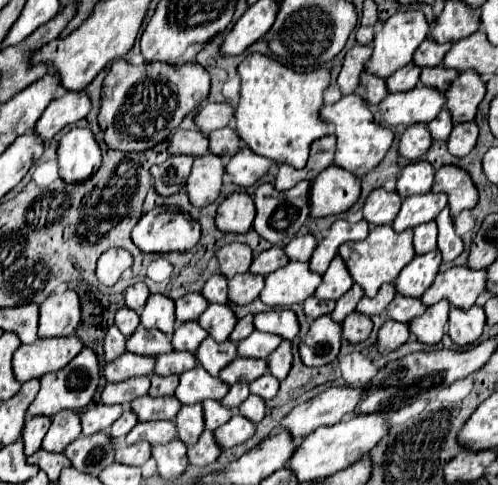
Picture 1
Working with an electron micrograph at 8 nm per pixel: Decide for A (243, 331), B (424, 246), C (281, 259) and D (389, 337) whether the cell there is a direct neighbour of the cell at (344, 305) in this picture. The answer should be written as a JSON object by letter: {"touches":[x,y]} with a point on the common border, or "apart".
{"A":"apart","B":"apart","C":"apart","D":"apart"}

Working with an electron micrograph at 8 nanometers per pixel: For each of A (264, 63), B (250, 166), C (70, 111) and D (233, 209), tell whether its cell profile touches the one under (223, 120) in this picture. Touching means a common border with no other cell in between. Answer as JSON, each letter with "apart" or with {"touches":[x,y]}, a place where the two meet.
{"A":{"touches":[233,116]},"B":"apart","C":"apart","D":"apart"}

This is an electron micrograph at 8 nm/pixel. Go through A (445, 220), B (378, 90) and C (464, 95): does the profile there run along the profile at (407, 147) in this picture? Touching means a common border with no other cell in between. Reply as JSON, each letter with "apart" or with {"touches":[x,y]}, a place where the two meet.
{"A":"apart","B":"apart","C":"apart"}

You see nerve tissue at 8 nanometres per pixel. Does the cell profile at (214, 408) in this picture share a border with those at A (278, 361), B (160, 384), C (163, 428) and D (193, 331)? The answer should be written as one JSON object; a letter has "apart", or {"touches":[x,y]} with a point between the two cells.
{"A":"apart","B":"apart","C":"apart","D":"apart"}

